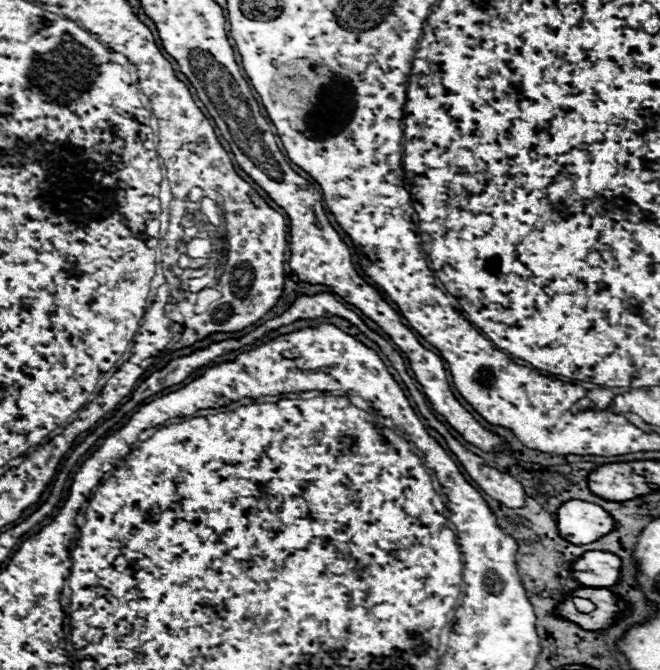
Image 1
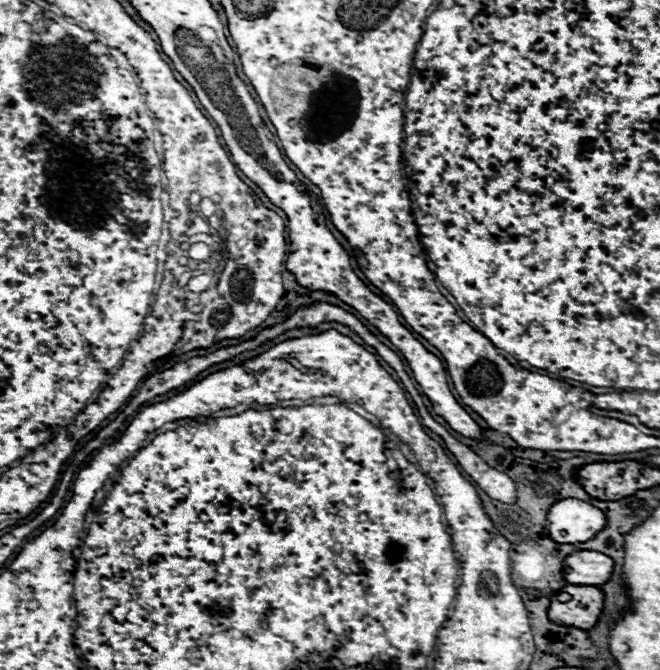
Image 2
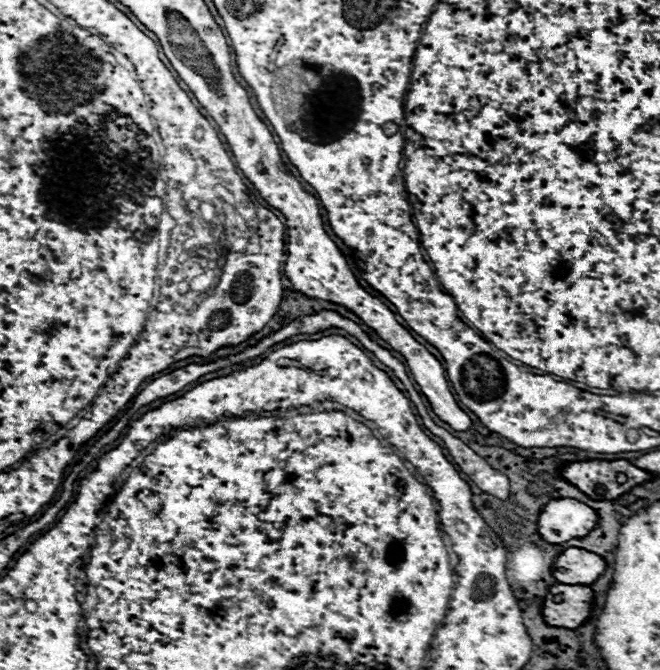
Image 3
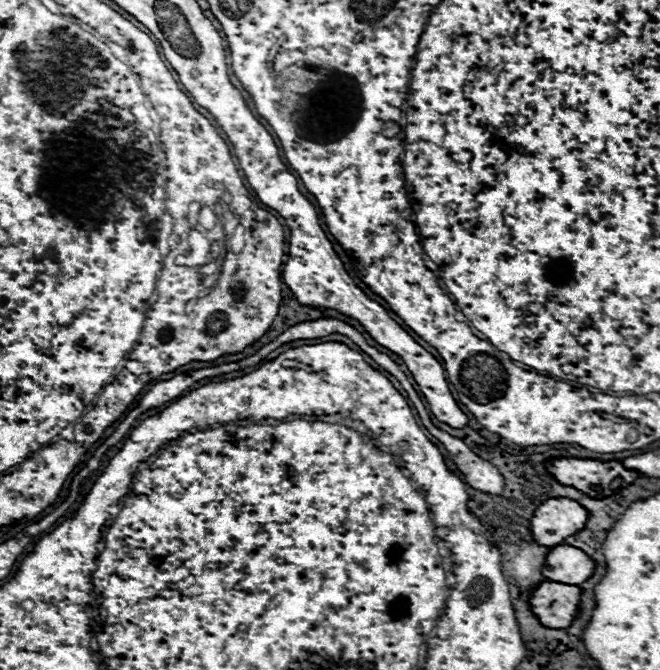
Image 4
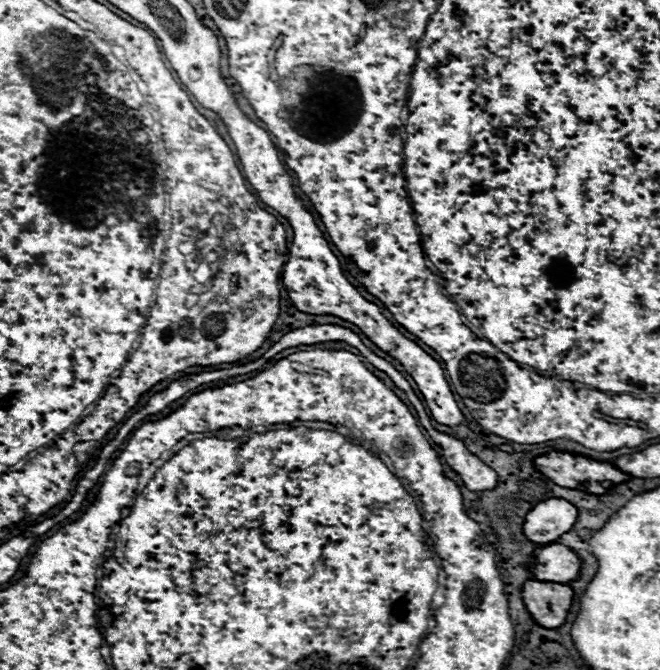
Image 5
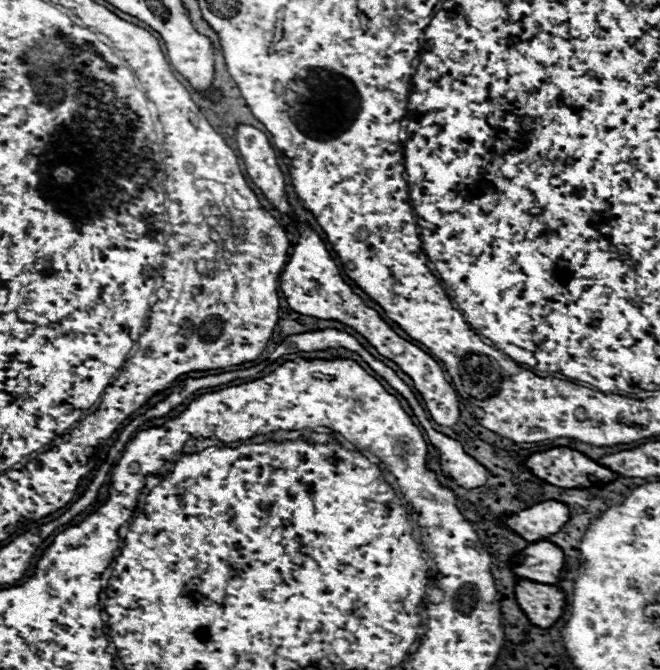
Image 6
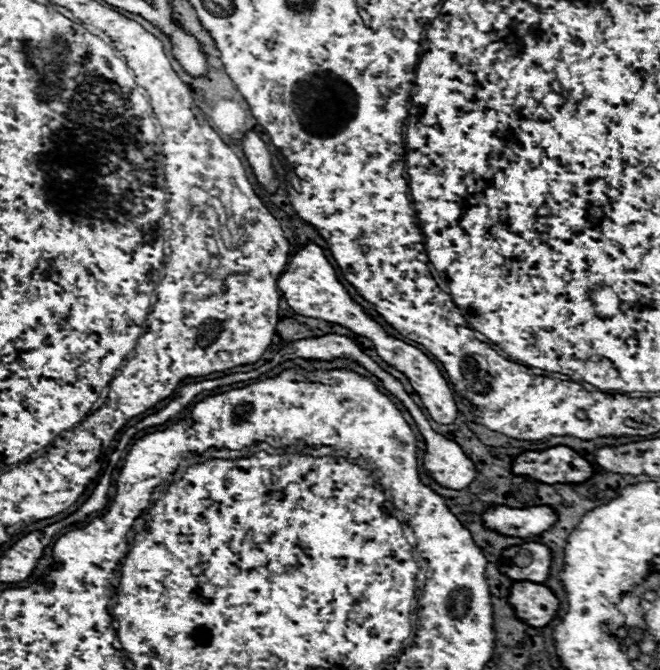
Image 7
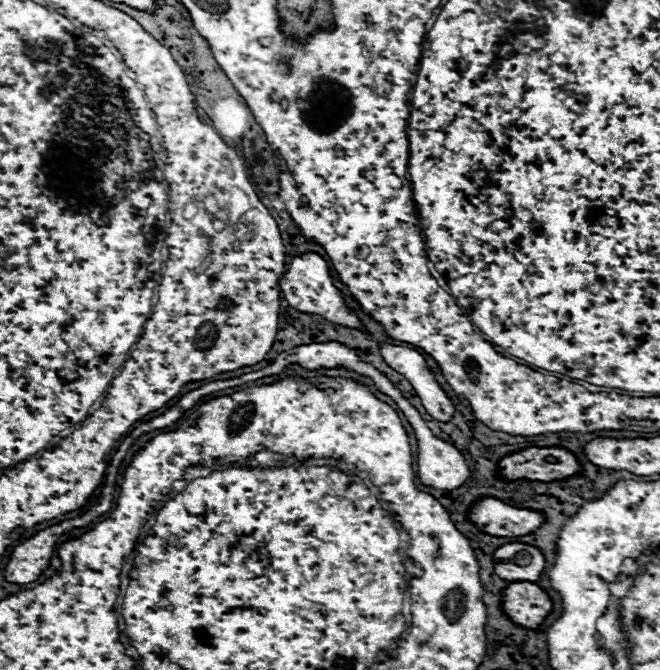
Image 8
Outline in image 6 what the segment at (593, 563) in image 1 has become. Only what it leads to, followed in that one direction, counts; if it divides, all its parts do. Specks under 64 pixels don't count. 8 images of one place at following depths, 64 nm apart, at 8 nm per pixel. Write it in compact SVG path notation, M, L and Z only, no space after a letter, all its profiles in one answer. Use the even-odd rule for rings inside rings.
M532 542L524 550L524 558L526 562L514 568L520 578L542 584L556 584L566 572L564 552L552 542Z

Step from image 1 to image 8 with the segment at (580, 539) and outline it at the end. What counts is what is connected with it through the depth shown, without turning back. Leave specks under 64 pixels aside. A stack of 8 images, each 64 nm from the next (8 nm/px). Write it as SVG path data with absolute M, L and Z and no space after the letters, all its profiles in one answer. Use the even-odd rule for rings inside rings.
M482 498L472 510L470 520L492 536L524 536L538 530L546 518L536 510L520 510L496 498Z

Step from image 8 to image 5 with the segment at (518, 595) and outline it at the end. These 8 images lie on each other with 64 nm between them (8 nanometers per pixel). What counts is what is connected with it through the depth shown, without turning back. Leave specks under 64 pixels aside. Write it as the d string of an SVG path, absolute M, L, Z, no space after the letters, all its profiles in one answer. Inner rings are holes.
M530 580L522 588L522 598L538 626L560 628L574 602L574 590L566 584Z

